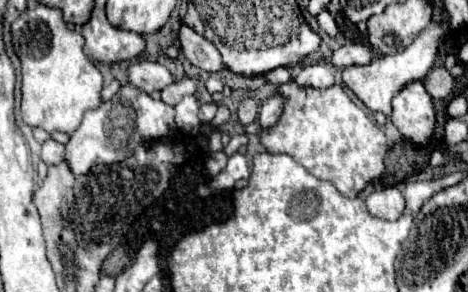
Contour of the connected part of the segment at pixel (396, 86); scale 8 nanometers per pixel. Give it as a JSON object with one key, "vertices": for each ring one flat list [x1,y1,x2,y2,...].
{"vertices":[[430,22,428,28,406,50,374,58,366,66,346,66,346,68,342,68,342,80,372,112,382,112,384,116,390,116,394,94,398,90,402,90,402,86,406,86,406,82,424,78,430,72,432,62,438,52,438,46,442,42,442,36,446,32,448,32,448,28,438,26,436,22]]}

